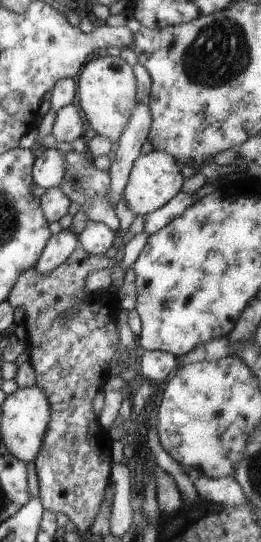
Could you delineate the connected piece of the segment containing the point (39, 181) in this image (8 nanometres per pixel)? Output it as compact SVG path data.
M57 147L43 151L42 155L35 159L32 166L34 183L38 187L44 187L44 189L58 187L66 174L64 155Z

